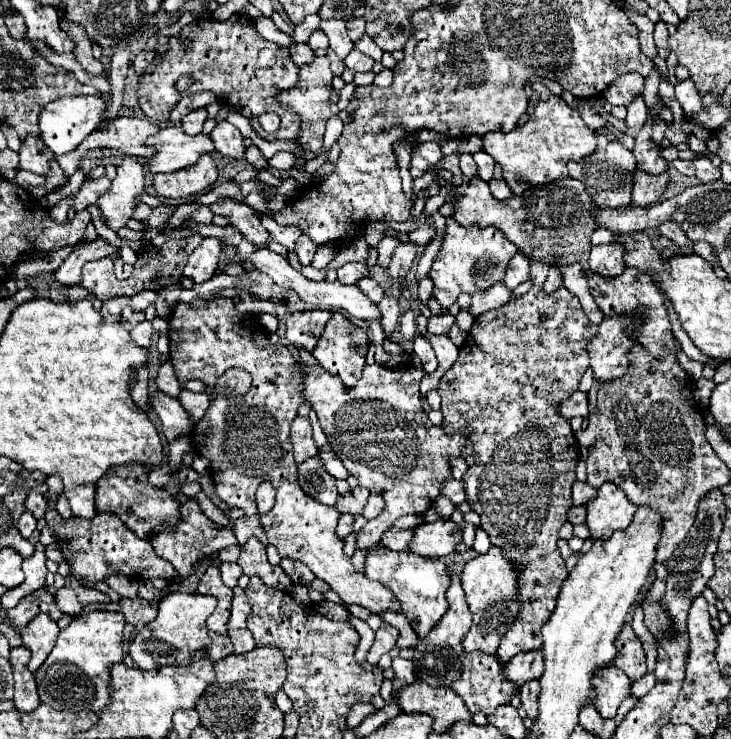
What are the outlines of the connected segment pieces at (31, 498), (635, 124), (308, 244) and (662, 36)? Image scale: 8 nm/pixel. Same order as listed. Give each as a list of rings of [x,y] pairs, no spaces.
[[[39,484],[29,492],[27,502],[25,502],[25,510],[31,512],[35,518],[43,518],[45,506],[47,506],[47,484]]]
[[[639,96],[639,98],[635,98],[635,100],[627,106],[625,124],[627,124],[627,134],[629,134],[631,138],[635,138],[635,136],[641,132],[641,128],[643,128],[643,124],[645,124],[645,118],[647,118],[647,108],[645,108],[643,98]]]
[[[301,234],[299,240],[297,240],[297,256],[299,256],[299,260],[301,260],[303,266],[311,264],[311,260],[315,256],[315,250],[317,250],[317,244],[309,236]]]
[[[657,22],[655,24],[655,46],[661,58],[669,56],[669,44],[667,44],[667,24],[665,22]]]

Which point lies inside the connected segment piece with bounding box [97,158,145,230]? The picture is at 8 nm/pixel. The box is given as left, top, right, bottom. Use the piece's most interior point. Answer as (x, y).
(116, 205)

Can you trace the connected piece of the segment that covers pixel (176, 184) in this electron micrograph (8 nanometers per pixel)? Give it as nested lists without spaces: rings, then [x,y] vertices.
[[[209,154],[201,156],[197,164],[169,172],[169,174],[155,174],[153,188],[161,198],[189,198],[205,192],[217,182],[217,166]]]

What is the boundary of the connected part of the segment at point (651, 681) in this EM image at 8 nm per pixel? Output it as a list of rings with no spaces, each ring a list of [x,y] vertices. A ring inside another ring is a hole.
[[[645,674],[641,680],[637,680],[637,682],[631,686],[629,696],[633,696],[633,698],[643,698],[653,686],[655,686],[655,676],[653,676],[653,674]]]

